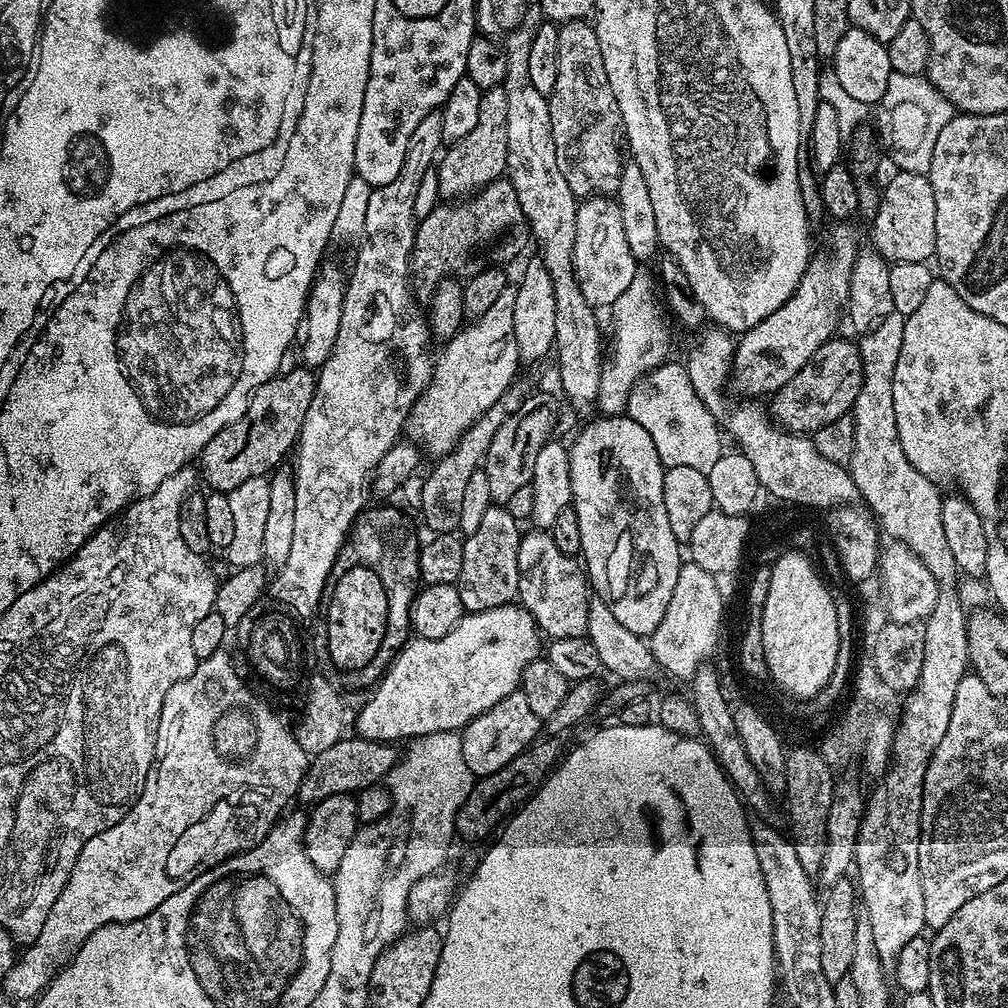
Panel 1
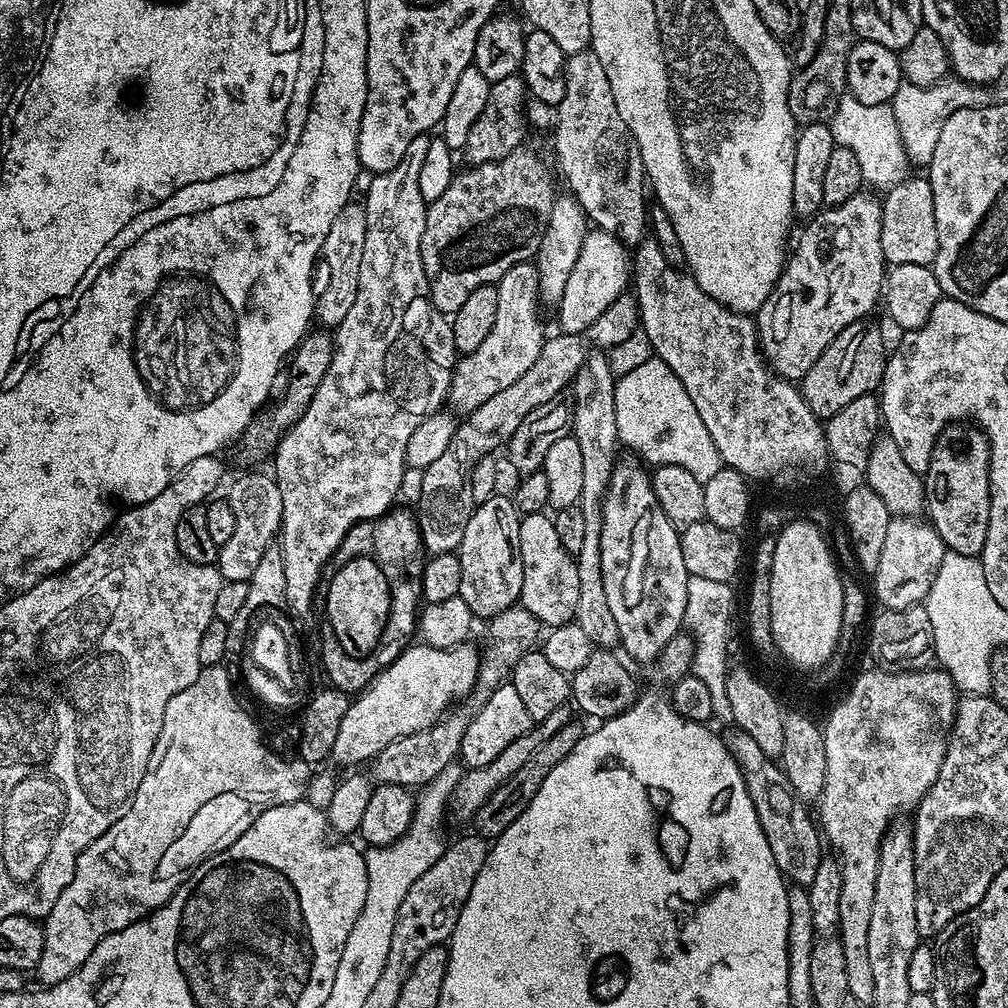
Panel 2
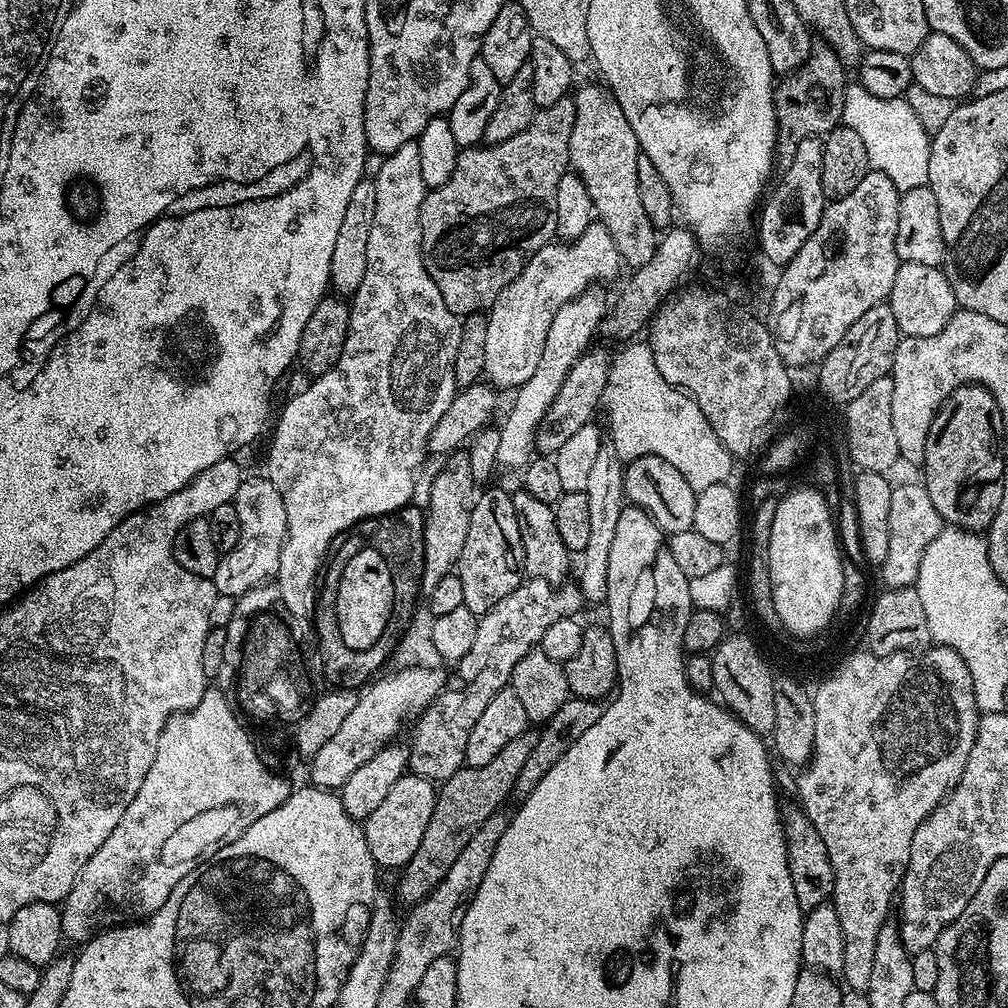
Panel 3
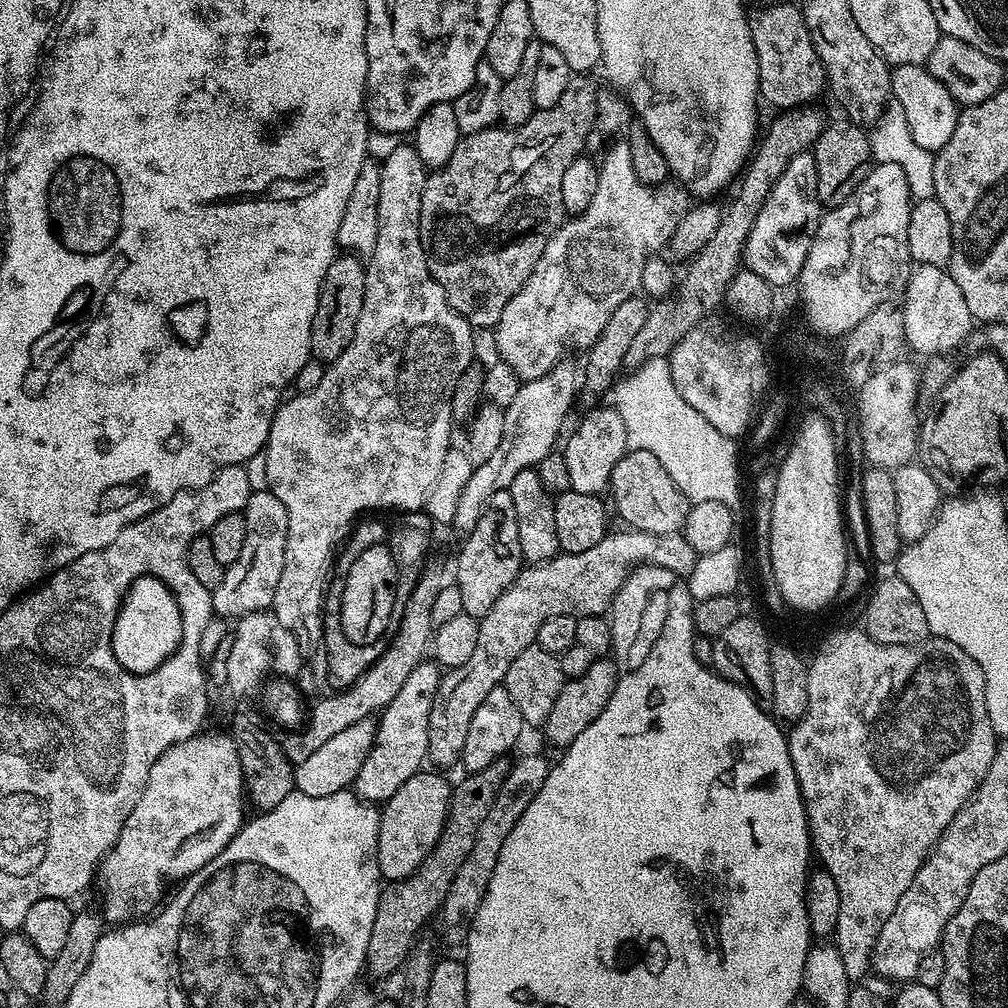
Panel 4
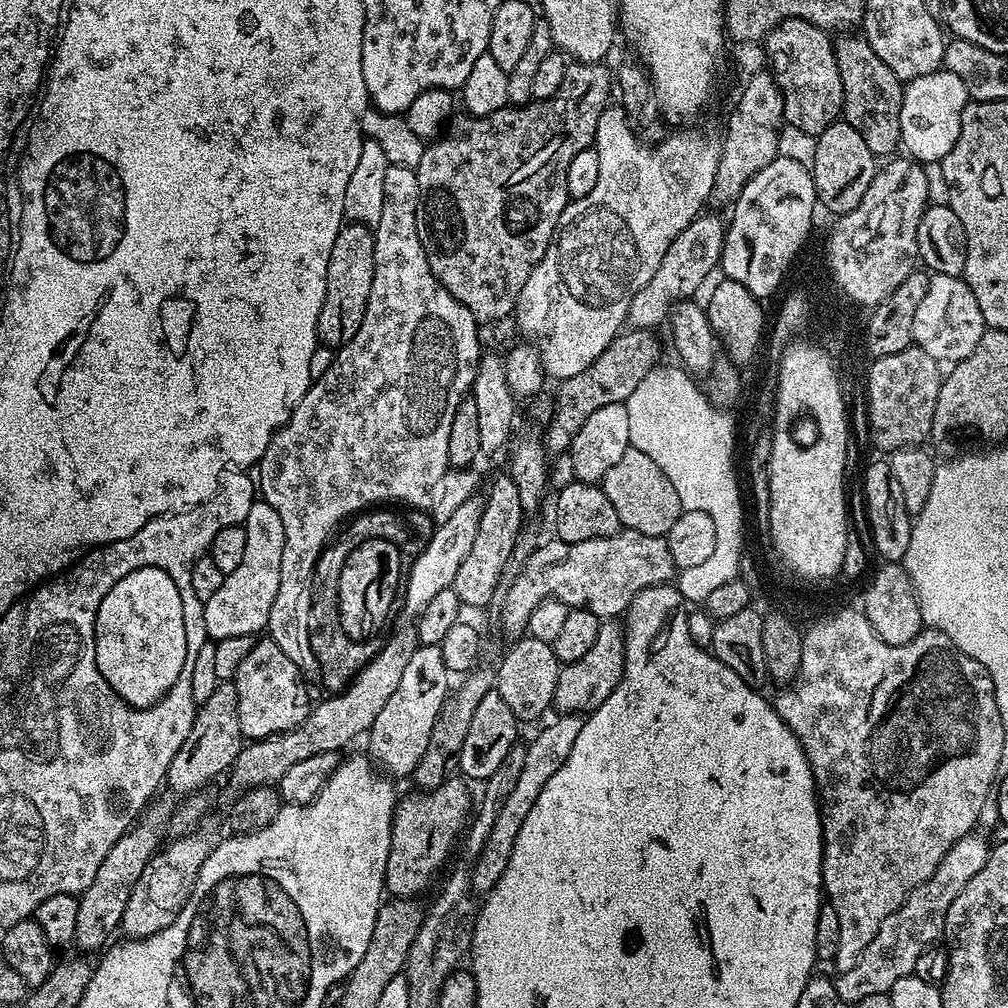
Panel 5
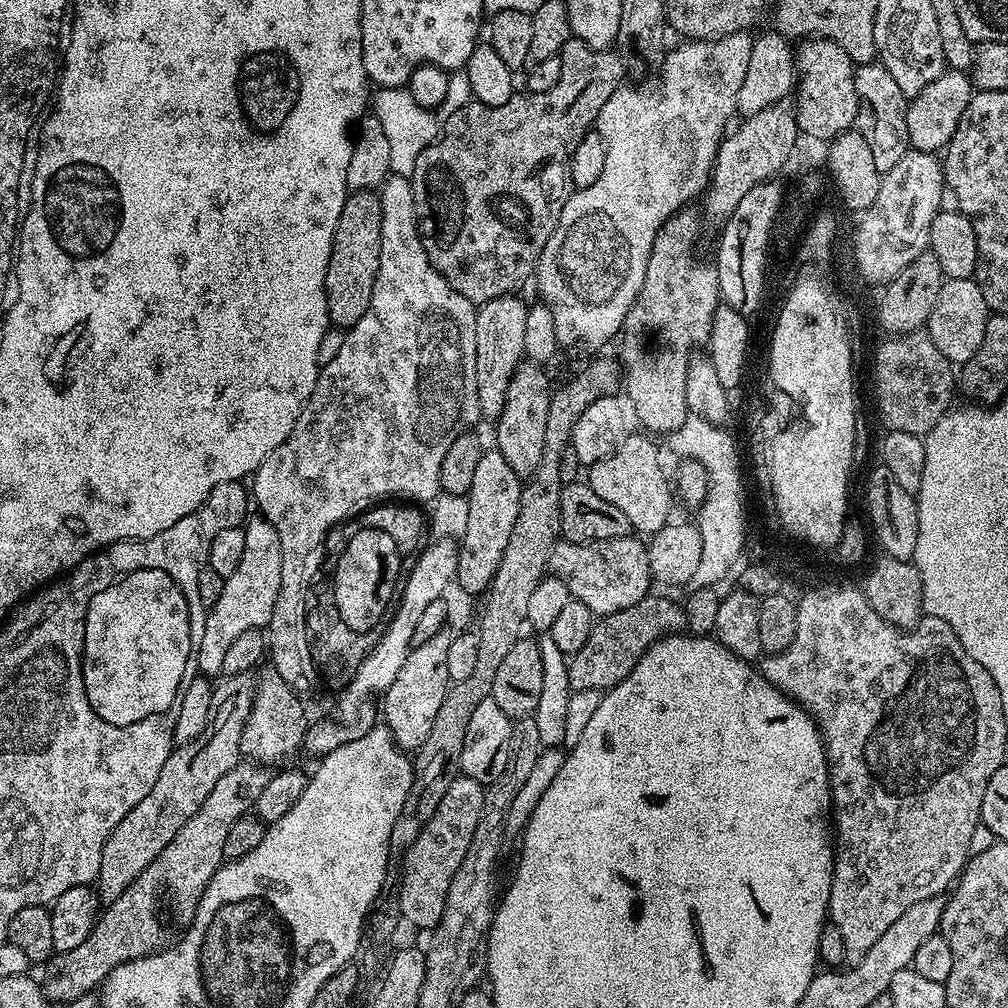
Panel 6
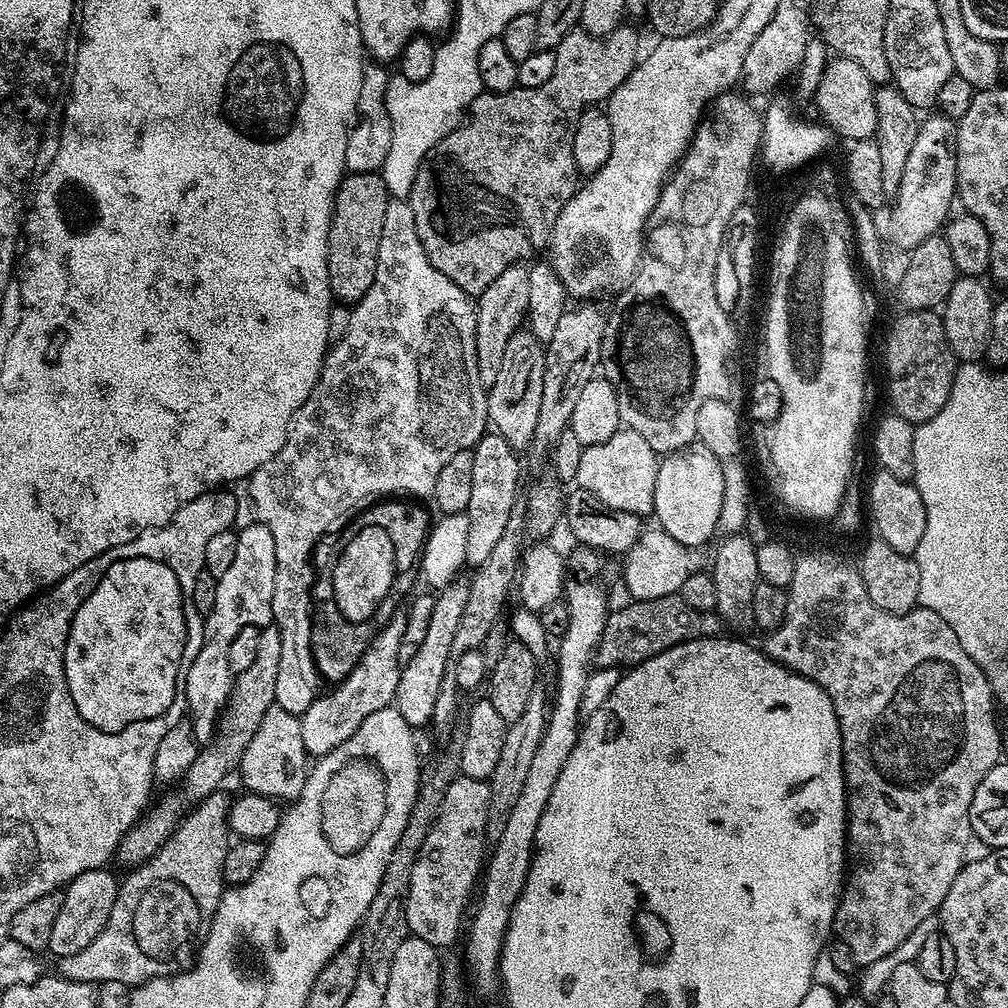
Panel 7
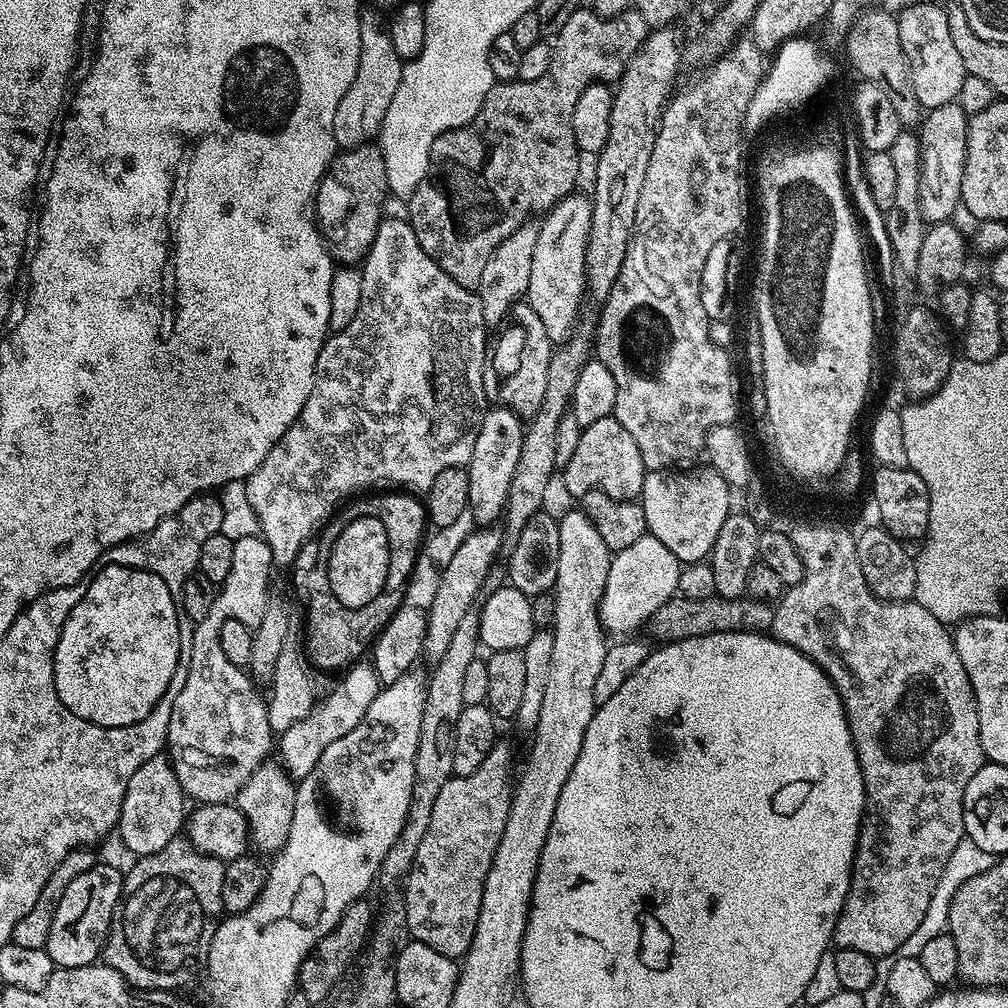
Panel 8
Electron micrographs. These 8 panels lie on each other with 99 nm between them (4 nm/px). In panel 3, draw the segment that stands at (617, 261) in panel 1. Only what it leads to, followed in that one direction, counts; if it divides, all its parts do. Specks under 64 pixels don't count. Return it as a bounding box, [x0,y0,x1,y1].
[498,290,606,469]

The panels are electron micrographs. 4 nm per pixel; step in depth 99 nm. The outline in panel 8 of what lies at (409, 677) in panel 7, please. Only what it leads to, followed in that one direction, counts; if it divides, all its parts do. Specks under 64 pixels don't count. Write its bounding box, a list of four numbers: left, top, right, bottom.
[423,527,502,665]

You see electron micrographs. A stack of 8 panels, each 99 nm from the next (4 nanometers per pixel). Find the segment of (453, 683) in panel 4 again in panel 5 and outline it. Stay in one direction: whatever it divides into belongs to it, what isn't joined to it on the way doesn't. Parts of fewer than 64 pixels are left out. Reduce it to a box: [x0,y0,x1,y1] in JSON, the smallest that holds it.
[500,528,678,638]

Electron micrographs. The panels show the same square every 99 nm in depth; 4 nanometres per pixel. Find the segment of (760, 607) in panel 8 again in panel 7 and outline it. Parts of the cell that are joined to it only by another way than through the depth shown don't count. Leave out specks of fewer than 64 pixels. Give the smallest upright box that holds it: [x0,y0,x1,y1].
[594,594,722,670]

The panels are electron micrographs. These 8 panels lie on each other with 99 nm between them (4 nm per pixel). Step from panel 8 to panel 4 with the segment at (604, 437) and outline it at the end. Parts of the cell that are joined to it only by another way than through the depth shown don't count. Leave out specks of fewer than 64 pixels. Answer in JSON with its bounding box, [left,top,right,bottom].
[611,449,690,535]

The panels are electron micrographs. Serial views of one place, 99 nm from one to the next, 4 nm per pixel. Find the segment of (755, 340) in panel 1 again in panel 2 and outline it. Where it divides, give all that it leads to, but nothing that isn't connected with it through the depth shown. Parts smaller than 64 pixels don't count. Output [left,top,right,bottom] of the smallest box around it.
[755,190,886,381]

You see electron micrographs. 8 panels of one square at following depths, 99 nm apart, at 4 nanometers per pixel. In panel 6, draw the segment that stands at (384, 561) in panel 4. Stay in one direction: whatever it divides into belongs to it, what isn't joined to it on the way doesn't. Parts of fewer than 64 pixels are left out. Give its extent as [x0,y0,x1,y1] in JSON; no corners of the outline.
[331,529,402,632]

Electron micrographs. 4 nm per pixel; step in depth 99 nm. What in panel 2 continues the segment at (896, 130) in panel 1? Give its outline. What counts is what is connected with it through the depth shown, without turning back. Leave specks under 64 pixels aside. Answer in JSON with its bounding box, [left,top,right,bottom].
[890,78,990,166]

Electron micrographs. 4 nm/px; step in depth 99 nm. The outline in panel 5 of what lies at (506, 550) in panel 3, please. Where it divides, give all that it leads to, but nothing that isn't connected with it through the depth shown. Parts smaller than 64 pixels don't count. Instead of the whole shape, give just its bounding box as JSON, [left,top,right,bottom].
[452,474,526,608]

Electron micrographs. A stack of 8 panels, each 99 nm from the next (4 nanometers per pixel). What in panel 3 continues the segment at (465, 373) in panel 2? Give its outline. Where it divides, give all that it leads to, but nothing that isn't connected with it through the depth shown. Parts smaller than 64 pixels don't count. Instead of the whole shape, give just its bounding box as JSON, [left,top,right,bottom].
[484,222,622,390]

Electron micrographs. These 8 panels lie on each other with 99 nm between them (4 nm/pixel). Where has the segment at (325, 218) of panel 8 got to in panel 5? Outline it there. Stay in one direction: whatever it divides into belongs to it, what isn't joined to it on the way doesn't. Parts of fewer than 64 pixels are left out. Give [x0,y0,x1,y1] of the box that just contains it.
[317,223,374,350]

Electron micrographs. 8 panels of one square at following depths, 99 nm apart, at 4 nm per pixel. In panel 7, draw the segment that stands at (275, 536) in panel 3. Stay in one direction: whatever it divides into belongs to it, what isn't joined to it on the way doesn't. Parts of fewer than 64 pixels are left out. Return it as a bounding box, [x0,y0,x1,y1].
[186,522,274,741]

